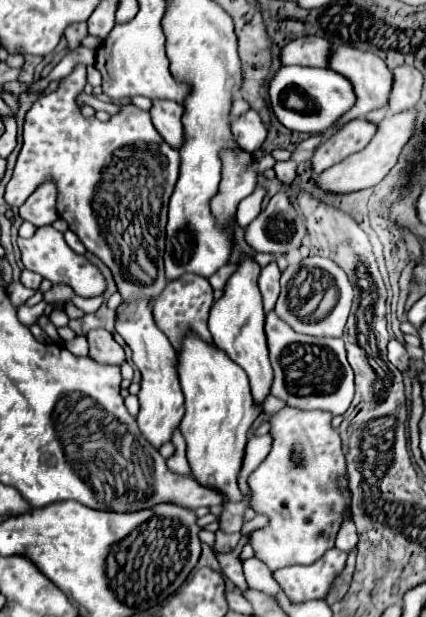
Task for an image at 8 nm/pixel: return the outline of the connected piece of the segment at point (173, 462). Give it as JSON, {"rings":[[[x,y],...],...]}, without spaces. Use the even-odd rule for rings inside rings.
{"rings":[[[175,430],[171,442],[175,446],[175,454],[171,458],[167,458],[169,470],[175,470],[177,474],[183,474],[183,476],[191,476],[189,464],[187,464],[187,458],[185,458],[185,440],[183,440],[183,436],[181,436],[179,430]]]}

